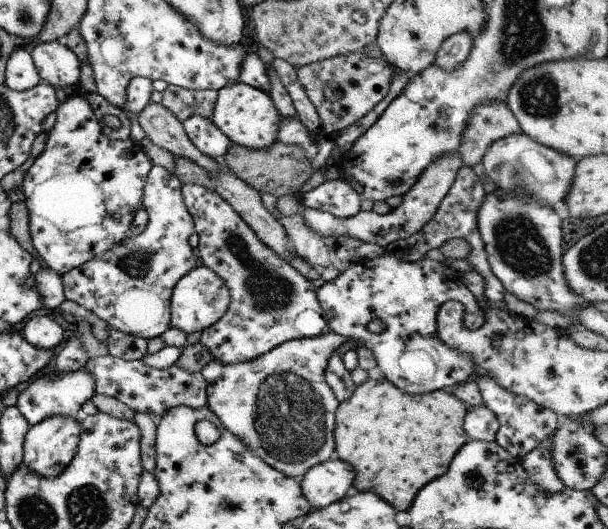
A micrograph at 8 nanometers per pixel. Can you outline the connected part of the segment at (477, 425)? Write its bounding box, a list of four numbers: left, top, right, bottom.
[463,405,499,442]

